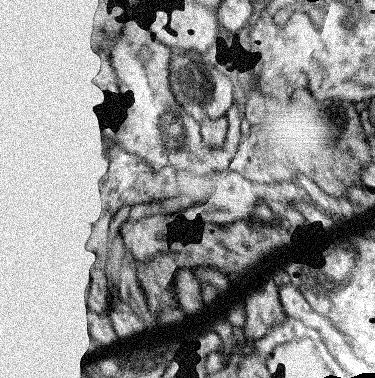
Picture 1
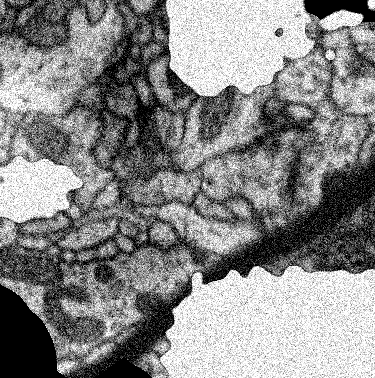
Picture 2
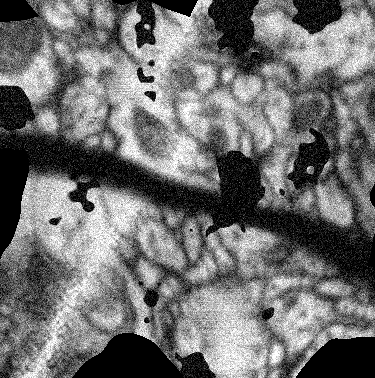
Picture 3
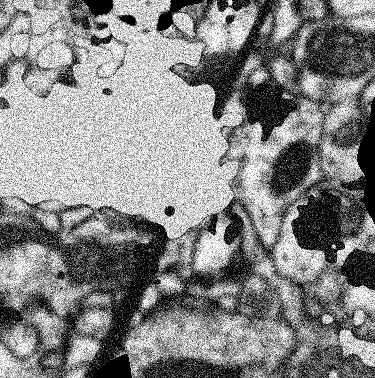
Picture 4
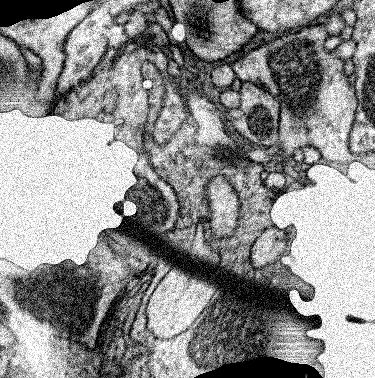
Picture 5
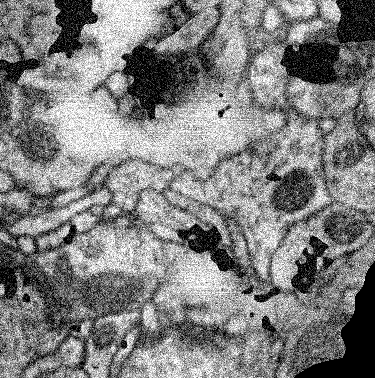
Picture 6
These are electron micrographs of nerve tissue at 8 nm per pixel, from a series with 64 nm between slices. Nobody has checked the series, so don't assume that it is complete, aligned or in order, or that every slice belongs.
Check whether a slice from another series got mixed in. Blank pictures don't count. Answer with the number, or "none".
5

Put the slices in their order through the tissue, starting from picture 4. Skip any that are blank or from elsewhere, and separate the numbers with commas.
4, 6, 1, 2, 3

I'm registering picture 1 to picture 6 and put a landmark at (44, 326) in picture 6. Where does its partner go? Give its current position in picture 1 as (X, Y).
(325, 285)

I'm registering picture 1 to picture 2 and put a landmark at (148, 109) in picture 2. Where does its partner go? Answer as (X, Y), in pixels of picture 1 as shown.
(237, 117)

